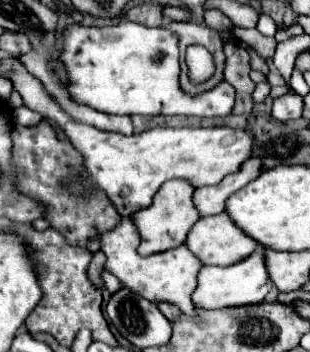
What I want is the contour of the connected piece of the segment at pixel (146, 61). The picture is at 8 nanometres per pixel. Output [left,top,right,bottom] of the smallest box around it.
[62,18,236,117]

